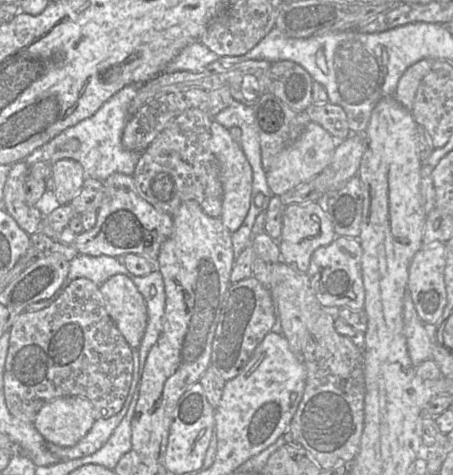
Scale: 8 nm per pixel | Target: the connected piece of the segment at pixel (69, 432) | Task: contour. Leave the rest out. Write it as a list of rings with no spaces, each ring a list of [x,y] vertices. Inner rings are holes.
[[[67,396],[47,402],[32,424],[48,443],[71,447],[87,434],[93,422],[92,404],[87,398]]]

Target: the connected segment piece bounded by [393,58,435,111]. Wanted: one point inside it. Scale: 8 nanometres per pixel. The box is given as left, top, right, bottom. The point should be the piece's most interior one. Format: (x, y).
(407, 86)

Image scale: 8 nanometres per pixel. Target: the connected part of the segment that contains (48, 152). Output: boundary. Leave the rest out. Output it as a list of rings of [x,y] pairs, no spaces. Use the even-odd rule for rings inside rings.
[[[140,84],[125,86],[108,99],[91,117],[86,118],[74,126],[68,127],[52,140],[35,149],[25,159],[28,165],[45,161],[54,164],[61,159],[73,159],[81,164],[87,177],[106,180],[113,173],[132,175],[142,152],[130,151],[122,145],[122,134],[126,123],[130,119],[128,108],[137,94]],[[75,138],[79,141],[77,150],[60,150],[59,145]]]

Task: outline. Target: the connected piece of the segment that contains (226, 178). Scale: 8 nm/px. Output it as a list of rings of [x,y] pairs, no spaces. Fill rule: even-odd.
[[[213,120],[211,124],[210,149],[219,163],[220,178],[223,186],[220,219],[227,229],[233,233],[241,227],[250,208],[253,183],[252,167],[241,149],[240,143],[236,142],[230,135],[229,130],[216,120]]]

